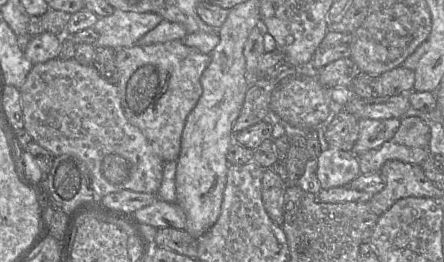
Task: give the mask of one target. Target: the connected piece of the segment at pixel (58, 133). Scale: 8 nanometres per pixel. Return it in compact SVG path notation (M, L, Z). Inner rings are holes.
M74 58L35 64L20 93L24 129L54 157L70 154L82 160L90 171L96 200L122 190L157 194L165 163L125 117L118 86L105 80L93 65L81 65Z

